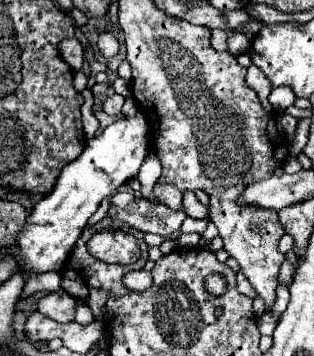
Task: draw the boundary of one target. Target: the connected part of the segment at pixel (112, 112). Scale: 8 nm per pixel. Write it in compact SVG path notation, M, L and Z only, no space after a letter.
M113 94L113 96L109 96L109 98L105 100L103 110L105 110L109 116L119 116L119 114L121 114L121 106L123 106L123 102L125 102L123 96Z

